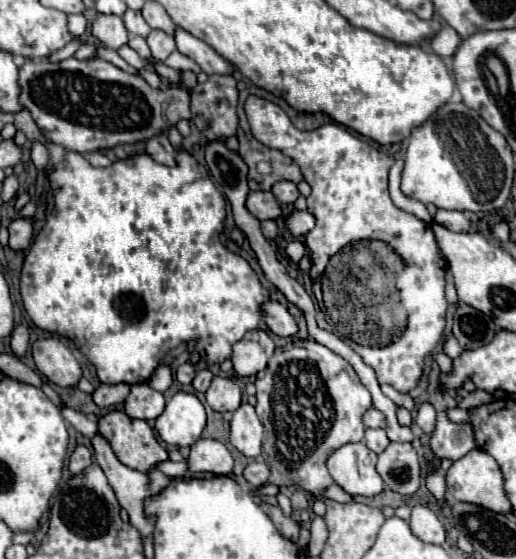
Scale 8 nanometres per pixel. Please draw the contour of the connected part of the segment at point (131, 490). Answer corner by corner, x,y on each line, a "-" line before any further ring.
99,432
91,438
91,446
93,446
93,458
95,458
95,462
97,462
97,464
101,466
101,470
105,472
109,484
113,486
113,490
115,490
115,494
117,494
119,504
129,512
131,524
141,532
143,538
147,538
147,536
153,532
153,528
155,528
155,518
147,518
147,514
145,514
145,510
143,510
143,502
145,502
147,498
153,498
155,494
161,494
161,492
169,486
171,478
165,476
165,474
159,472
159,470
151,470
151,472
143,474
143,472
137,472
137,470
133,470
133,468
121,464
121,462
117,460
117,456
115,456
111,444
109,444

